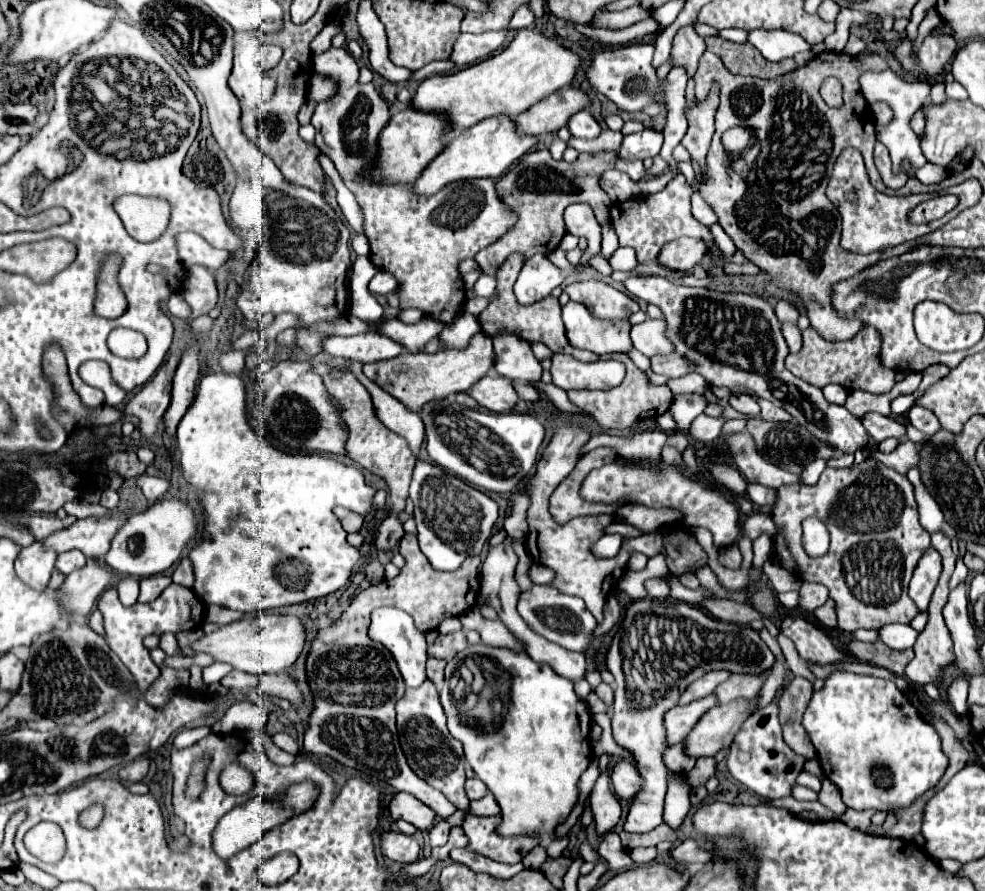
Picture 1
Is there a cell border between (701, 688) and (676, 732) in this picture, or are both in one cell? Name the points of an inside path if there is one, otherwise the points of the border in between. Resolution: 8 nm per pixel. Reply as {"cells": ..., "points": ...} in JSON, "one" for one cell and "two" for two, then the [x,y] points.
{"cells":"two","points":[[678,705],[687,705],[693,703],[694,701],[700,700],[701,698],[705,698],[705,696],[709,696],[709,694],[713,694]]}

